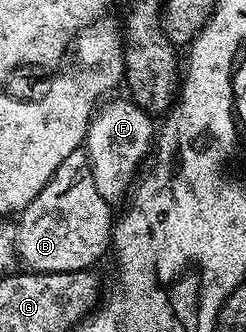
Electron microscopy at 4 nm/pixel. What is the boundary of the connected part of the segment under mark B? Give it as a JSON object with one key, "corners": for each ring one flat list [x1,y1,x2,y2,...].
{"corners":[[84,149,72,151,70,157,66,157,66,161,62,161,62,165,58,165,58,169,50,177,50,181,46,181,46,185,42,189,42,193,38,193,38,197,34,197,34,201,30,201,30,205,26,205,24,211,19,212,18,226,16,228,16,254,19,262,30,271,86,271,95,268,96,262,109,250,112,241,112,229,114,226,114,211,106,202,101,194,95,189,94,174,91,172,88,154]]}

